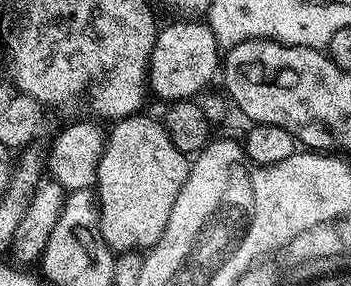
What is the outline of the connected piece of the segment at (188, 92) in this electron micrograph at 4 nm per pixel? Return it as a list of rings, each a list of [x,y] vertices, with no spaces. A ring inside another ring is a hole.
[[[178,20],[157,33],[151,59],[154,90],[168,102],[193,99],[203,93],[220,70],[220,47],[211,25],[205,21]]]

